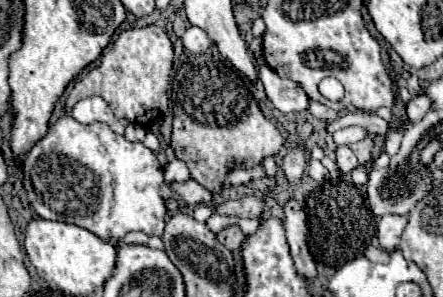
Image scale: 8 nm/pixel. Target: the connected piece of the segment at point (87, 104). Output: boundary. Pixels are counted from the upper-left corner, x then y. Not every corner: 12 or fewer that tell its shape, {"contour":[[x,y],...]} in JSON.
{"contour":[[102,97],[76,103],[78,123],[106,123],[123,135],[125,126],[114,117]]}

